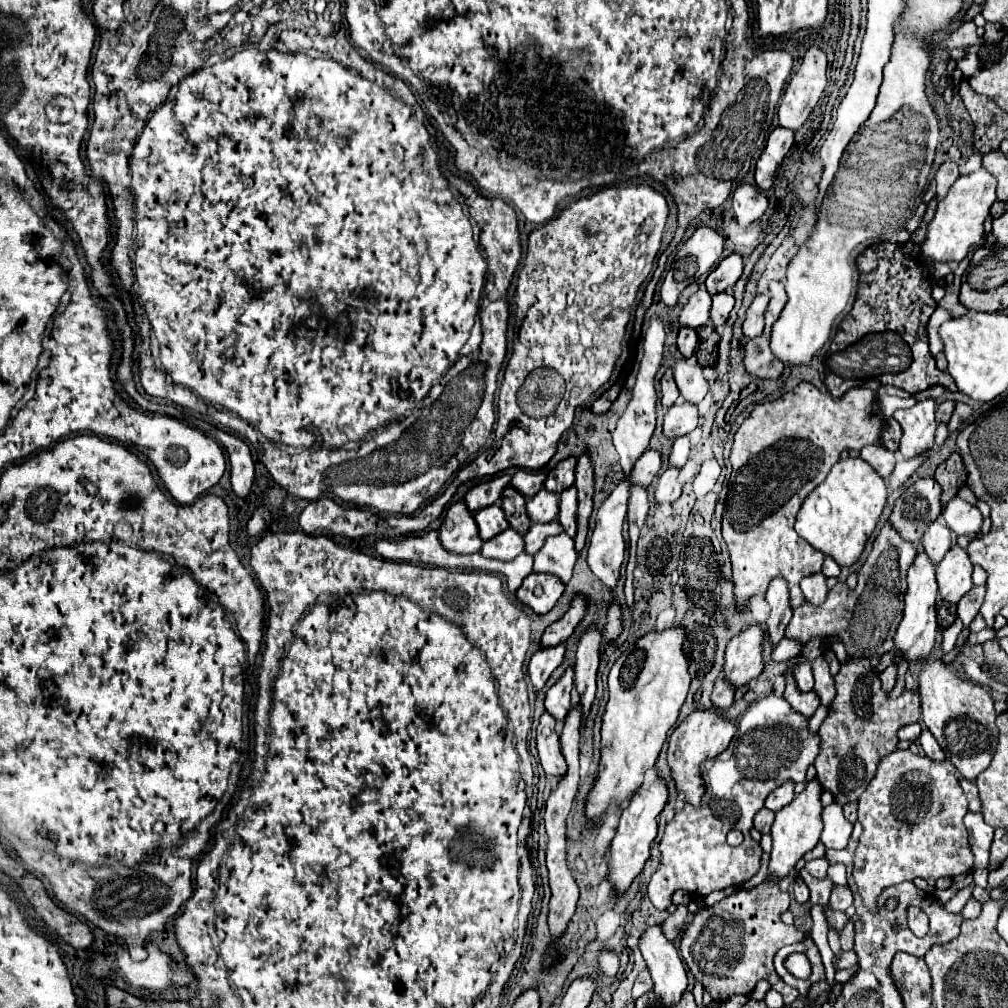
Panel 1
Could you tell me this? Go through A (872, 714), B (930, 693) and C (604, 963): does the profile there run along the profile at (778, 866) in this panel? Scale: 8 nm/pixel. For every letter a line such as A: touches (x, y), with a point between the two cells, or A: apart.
A: touches (819, 783)
B: apart
C: apart

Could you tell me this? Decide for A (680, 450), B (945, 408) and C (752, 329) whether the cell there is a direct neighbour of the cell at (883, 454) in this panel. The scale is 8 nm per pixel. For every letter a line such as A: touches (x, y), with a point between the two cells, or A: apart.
A: apart
B: apart
C: apart

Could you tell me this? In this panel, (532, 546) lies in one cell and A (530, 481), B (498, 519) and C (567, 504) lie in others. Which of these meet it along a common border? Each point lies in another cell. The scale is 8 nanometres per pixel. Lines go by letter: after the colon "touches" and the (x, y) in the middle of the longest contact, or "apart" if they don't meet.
A: apart
B: apart
C: touches (560, 524)

